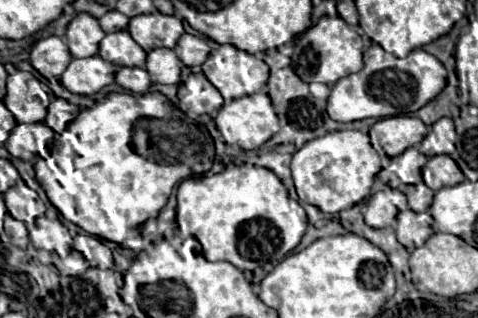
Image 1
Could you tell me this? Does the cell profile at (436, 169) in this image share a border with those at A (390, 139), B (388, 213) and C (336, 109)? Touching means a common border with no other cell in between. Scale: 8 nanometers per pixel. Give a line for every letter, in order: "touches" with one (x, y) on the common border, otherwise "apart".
A: apart
B: apart
C: apart

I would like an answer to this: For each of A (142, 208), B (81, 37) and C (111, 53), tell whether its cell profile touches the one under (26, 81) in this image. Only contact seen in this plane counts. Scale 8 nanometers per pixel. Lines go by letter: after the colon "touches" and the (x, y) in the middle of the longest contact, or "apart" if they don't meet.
A: touches (30, 123)
B: apart
C: apart

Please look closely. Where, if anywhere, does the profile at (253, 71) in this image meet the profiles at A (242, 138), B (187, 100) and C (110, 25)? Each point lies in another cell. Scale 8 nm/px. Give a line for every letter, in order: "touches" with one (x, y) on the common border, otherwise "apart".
A: touches (240, 97)
B: touches (212, 84)
C: apart

